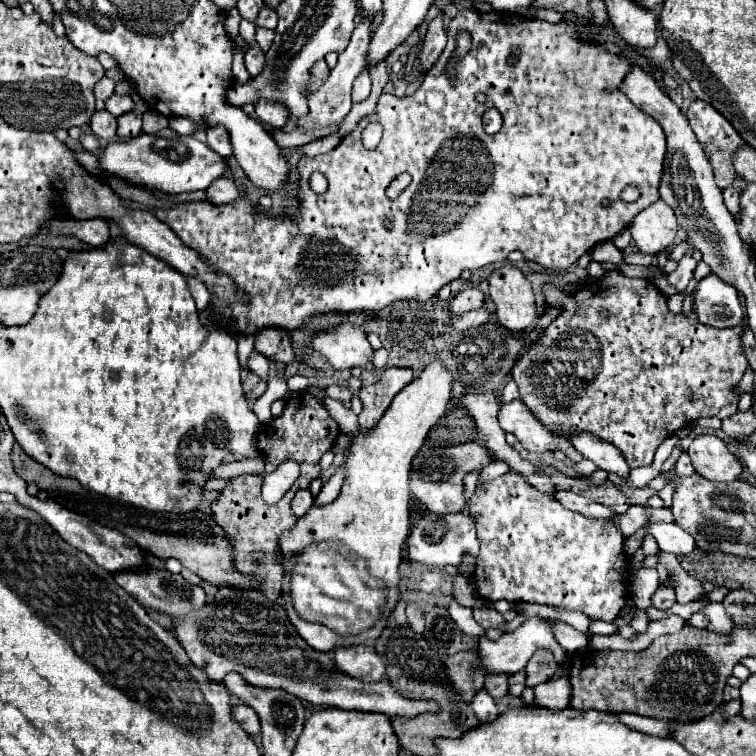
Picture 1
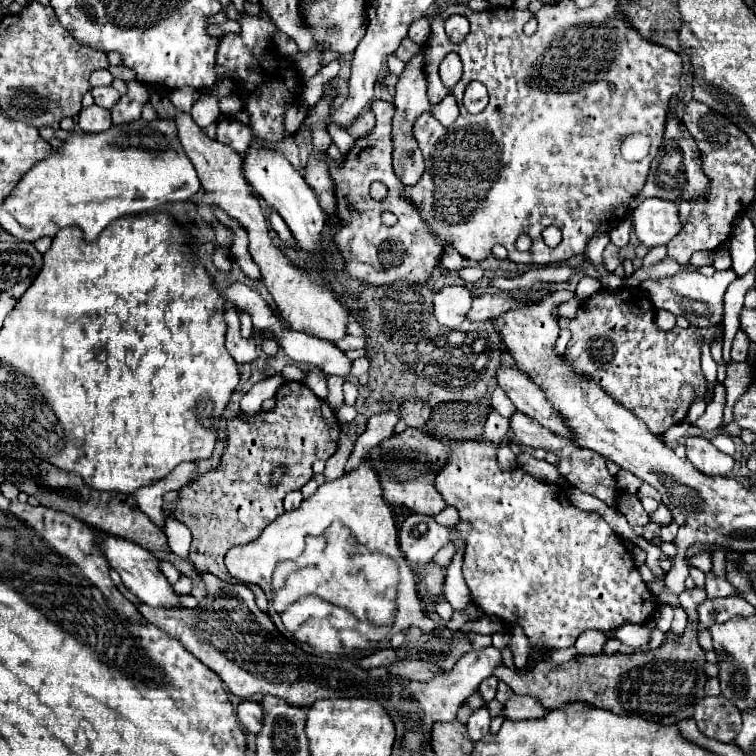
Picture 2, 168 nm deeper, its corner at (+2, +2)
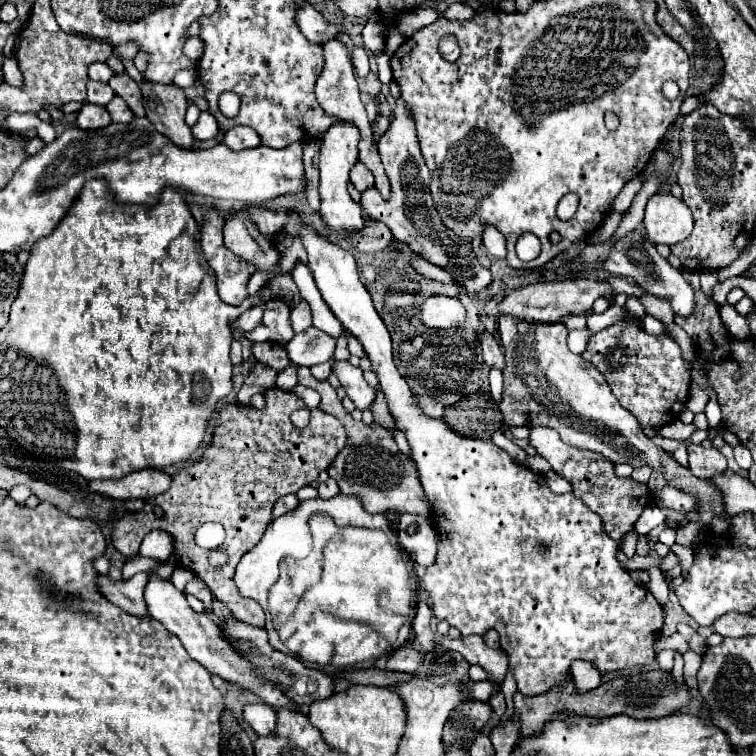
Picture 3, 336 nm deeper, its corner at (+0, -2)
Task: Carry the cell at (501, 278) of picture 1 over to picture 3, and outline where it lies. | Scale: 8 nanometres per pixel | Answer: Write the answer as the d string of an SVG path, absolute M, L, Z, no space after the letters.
M499 315L497 323L507 361L501 413L509 429L513 425L545 425L555 429L567 445L595 451L613 463L629 463L633 469L647 465L659 471L667 479L667 485L697 499L695 513L703 527L709 527L713 517L725 513L725 501L717 485L695 477L669 451L657 447L643 433L639 421L627 409L621 409L603 375L581 355L573 355L567 349L565 337L569 331L563 323L527 323L511 315Z

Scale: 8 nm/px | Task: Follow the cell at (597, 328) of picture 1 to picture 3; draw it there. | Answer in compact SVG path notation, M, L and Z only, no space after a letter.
M625 317L589 337L583 353L613 385L617 401L641 421L643 427L663 427L677 421L689 397L689 367L673 337L653 337L641 329L637 317Z

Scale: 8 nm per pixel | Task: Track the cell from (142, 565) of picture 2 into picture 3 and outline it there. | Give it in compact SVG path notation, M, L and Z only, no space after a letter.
M151 573L149 581L147 581L147 587L145 587L145 603L147 603L147 609L149 609L151 617L161 621L167 627L167 631L177 635L181 639L183 647L189 651L189 655L195 661L203 663L209 673L219 675L229 683L245 685L245 689L259 695L271 707L287 707L287 709L295 711L293 705L289 705L289 701L285 701L285 697L281 697L281 689L277 689L275 685L269 685L267 681L257 681L257 673L253 673L253 667L249 667L249 663L243 657L237 657L233 647L223 639L223 633L219 631L219 627L211 619L207 619L205 613L195 613L189 607L187 599L185 599L185 593L175 589L175 585L171 581L161 579L161 577Z

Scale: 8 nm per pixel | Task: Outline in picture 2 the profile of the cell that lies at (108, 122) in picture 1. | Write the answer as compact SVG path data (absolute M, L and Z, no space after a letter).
M99 105L79 111L79 129L85 133L99 133L111 127L111 113Z

